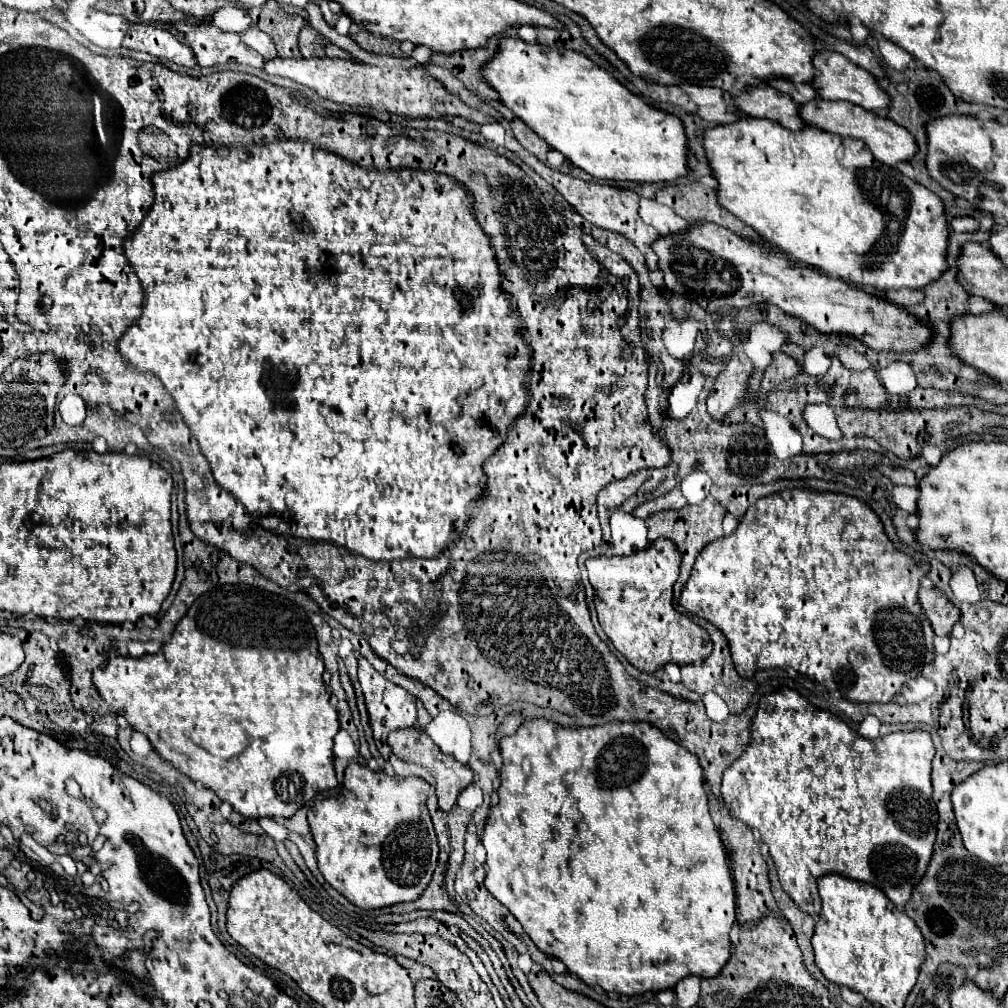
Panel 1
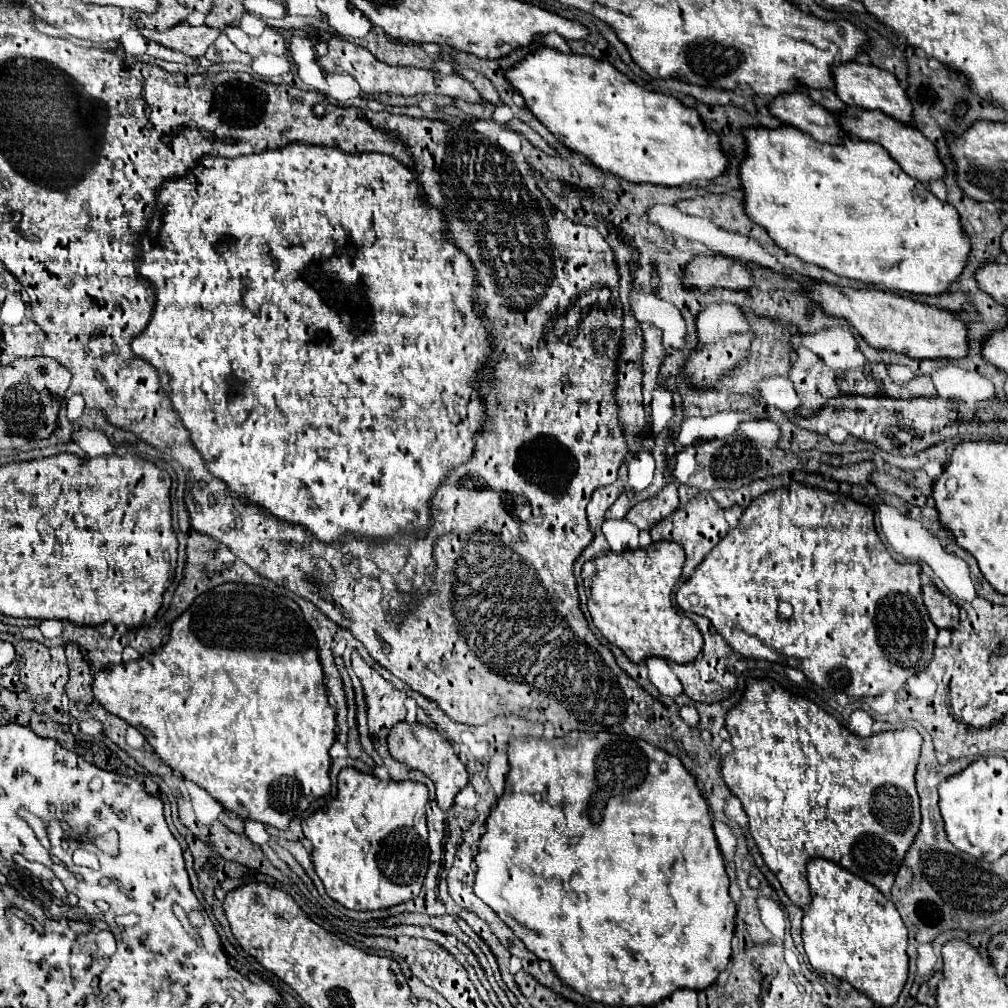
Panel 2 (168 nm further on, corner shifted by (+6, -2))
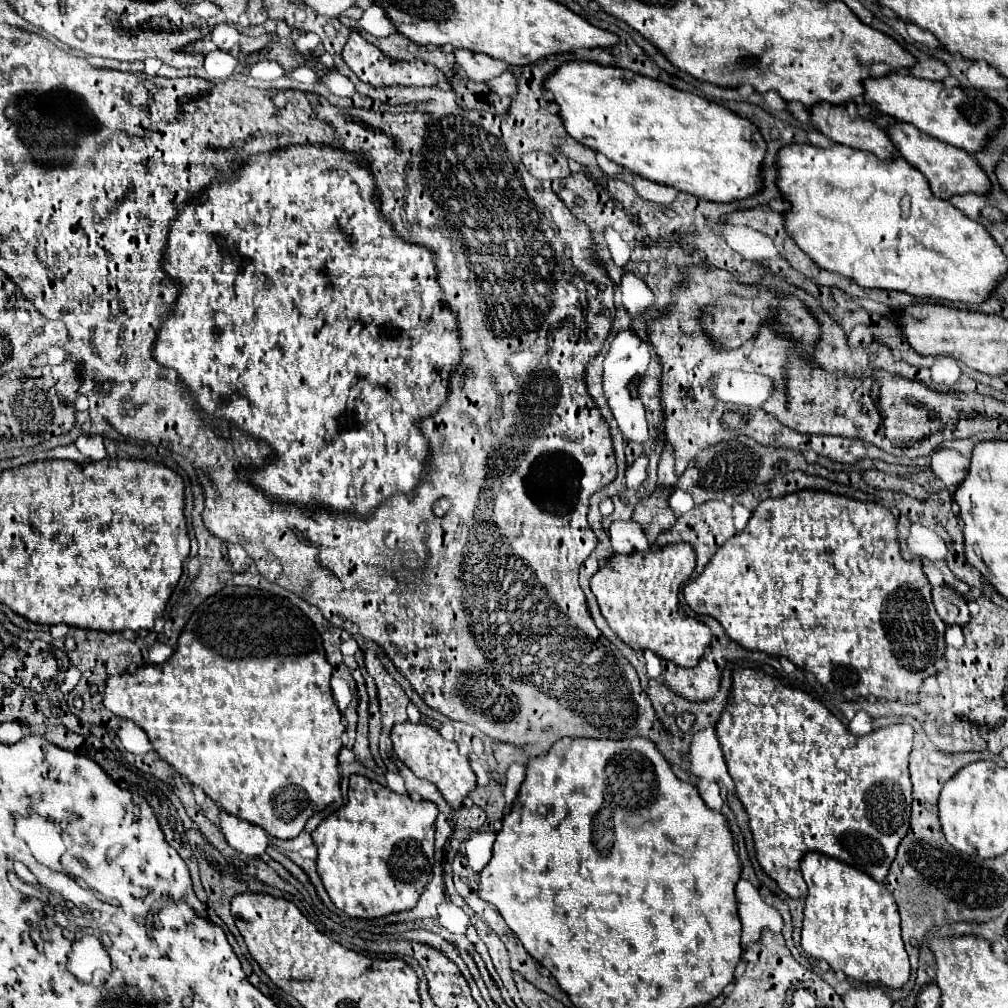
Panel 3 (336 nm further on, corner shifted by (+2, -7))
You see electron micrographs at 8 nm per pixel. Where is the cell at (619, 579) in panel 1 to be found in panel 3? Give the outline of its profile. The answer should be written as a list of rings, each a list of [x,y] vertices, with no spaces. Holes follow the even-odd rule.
[[[686,542],[660,550],[634,552],[630,556],[614,554],[606,568],[598,570],[590,588],[598,598],[602,616],[610,628],[634,650],[652,650],[658,658],[678,666],[696,666],[706,646],[710,644],[710,628],[696,618],[690,618],[680,604],[680,584],[692,576],[696,566],[694,548]]]

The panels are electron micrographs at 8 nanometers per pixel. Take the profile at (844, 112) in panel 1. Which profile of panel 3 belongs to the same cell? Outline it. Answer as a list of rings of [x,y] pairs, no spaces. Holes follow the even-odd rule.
[[[898,122],[894,126],[888,126],[886,132],[892,138],[894,146],[898,148],[900,156],[906,158],[914,168],[918,168],[928,178],[930,188],[938,198],[948,200],[954,194],[960,194],[960,196],[962,194],[984,196],[984,194],[990,192],[992,184],[990,184],[988,174],[982,170],[978,160],[972,154],[968,154],[966,150],[950,146],[950,144],[938,140],[938,138],[932,138],[930,134],[922,134],[916,126],[910,126],[906,122]]]

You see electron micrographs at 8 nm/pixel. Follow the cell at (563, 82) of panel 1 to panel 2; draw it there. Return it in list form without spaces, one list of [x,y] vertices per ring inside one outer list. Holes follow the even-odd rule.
[[[540,47],[508,69],[504,77],[524,97],[526,107],[538,117],[538,121],[564,147],[582,153],[602,173],[612,173],[628,183],[678,187],[696,179],[716,179],[726,169],[726,157],[720,151],[718,135],[704,129],[696,111],[686,109],[670,95],[638,87],[604,59],[574,53],[566,55],[548,47]]]

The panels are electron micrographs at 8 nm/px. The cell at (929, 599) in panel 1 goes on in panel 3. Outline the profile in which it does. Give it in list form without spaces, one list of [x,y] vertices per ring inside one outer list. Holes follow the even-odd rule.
[[[942,584],[932,590],[932,600],[934,606],[940,614],[940,618],[950,626],[950,624],[960,624],[964,626],[970,620],[968,612],[968,602],[950,586]]]

